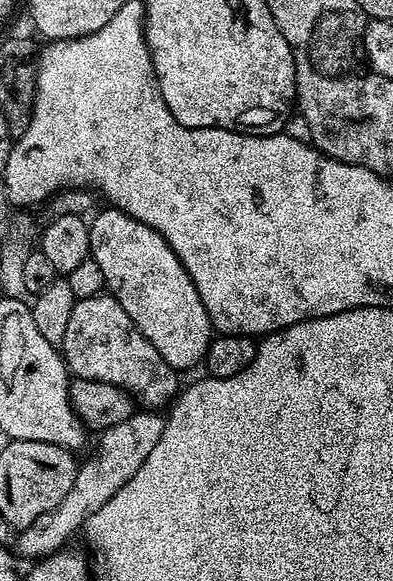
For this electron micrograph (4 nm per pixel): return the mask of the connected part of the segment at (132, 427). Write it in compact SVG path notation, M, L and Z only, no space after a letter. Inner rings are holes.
M137 409L127 421L111 425L111 429L100 432L101 444L97 447L97 456L86 463L84 460L78 466L75 485L71 485L67 497L63 497L63 501L59 501L59 505L51 509L51 513L35 517L35 521L31 521L31 525L18 534L21 535L17 539L18 549L30 559L42 559L62 550L68 544L65 542L76 531L78 534L85 522L99 509L103 509L103 505L107 505L107 501L111 501L111 497L115 497L115 493L119 493L119 489L123 489L123 485L127 485L127 481L131 481L135 473L139 473L139 465L147 461L151 449L155 449L159 437L163 437L165 420L166 416L156 410Z

